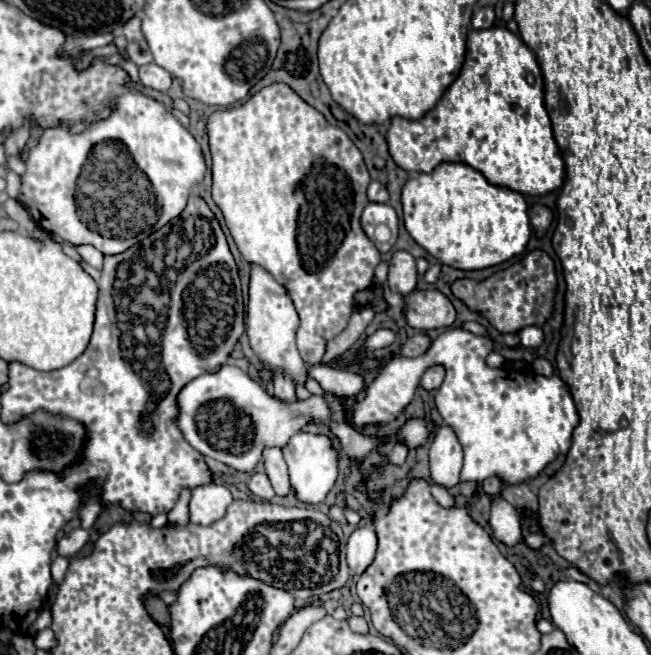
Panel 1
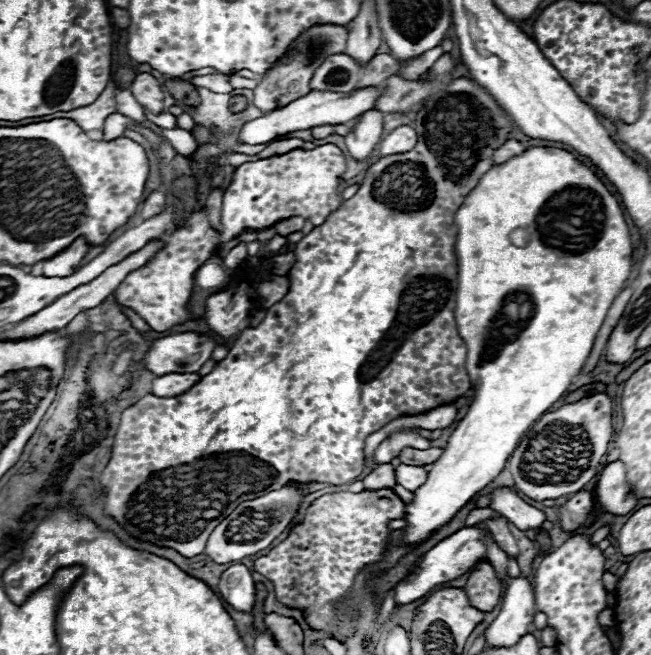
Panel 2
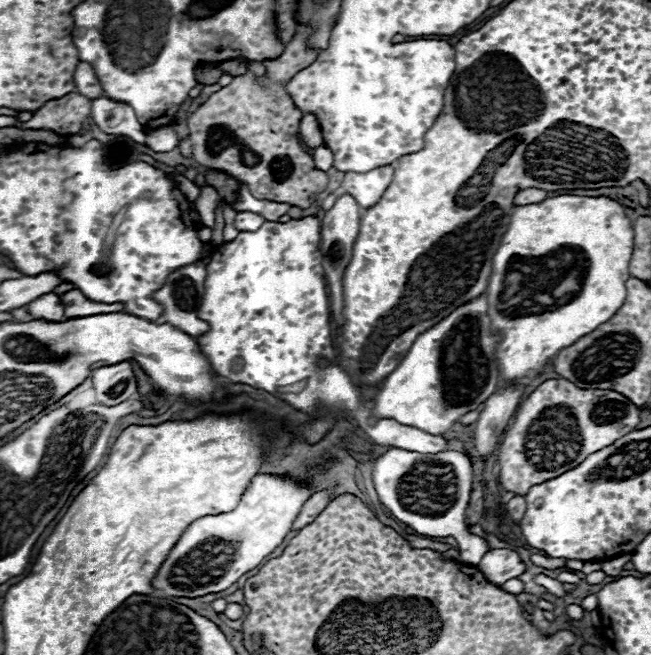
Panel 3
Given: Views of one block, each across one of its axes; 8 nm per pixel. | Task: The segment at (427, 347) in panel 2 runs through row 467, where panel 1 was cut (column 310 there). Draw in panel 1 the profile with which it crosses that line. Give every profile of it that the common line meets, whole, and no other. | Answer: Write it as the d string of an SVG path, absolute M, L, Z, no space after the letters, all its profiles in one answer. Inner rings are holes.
M270 84L266 88L262 88L258 94L254 94L248 102L244 102L238 108L230 108L230 110L218 110L208 118L208 136L210 136L210 150L212 150L212 198L214 202L220 206L226 226L230 228L230 234L240 250L240 254L244 256L244 260L248 264L256 264L264 270L268 270L274 280L278 284L282 284L292 302L294 308L300 316L300 326L296 332L296 344L298 344L298 352L302 356L304 362L308 364L320 364L324 352L326 352L326 344L336 338L350 322L350 316L354 314L354 310L358 310L358 302L356 302L356 292L360 290L368 290L372 286L374 280L374 268L380 262L380 252L376 250L376 246L372 244L372 240L364 234L362 226L360 226L360 216L364 206L370 202L366 196L366 190L372 182L364 158L360 154L360 150L356 148L356 144L344 134L344 130L340 130L338 126L332 126L326 122L326 118L314 110L312 106L308 106L290 86L286 84Z

